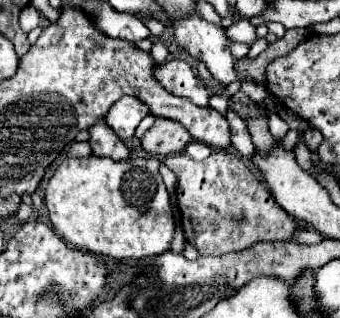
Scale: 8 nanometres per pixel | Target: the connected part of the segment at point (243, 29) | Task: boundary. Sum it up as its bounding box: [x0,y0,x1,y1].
[225,17,257,45]

